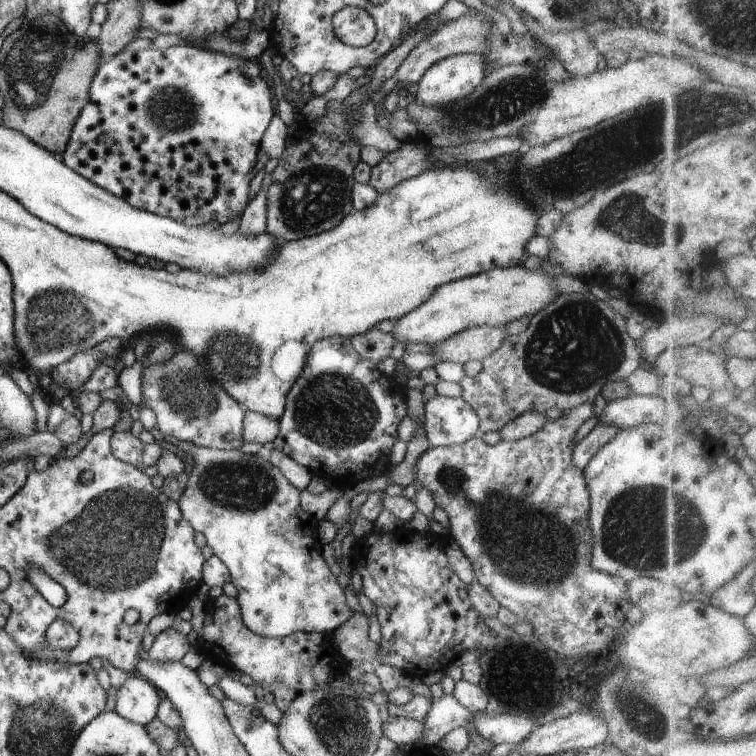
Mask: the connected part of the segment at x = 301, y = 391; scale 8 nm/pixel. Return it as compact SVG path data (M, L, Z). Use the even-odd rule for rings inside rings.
M330 336L315 342L308 353L306 366L304 366L300 378L296 379L294 386L290 388L290 392L288 392L288 396L286 397L284 412L282 412L282 416L278 420L280 432L278 433L278 438L274 439L273 448L286 456L290 456L290 458L294 458L298 464L306 466L310 471L314 470L314 468L321 468L330 472L330 474L334 474L335 479L330 481L329 486L344 489L345 491L348 491L349 488L358 482L362 482L367 478L377 477L381 473L384 473L391 466L390 464L392 464L390 454L392 452L392 446L398 440L398 424L402 422L404 417L408 416L408 412L405 400L406 386L399 383L396 377L384 374L376 365L377 364L374 364L372 360L362 358L362 356L354 350L349 338L343 336Z

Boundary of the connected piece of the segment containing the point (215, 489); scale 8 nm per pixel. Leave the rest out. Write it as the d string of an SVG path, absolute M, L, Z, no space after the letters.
M180 441L177 448L190 456L193 462L192 473L188 478L186 488L184 488L184 494L177 500L178 508L180 508L182 516L190 523L190 526L192 526L195 532L204 535L206 544L212 548L213 554L220 558L224 562L224 566L228 568L230 582L236 586L238 591L235 599L241 608L243 623L250 632L258 634L258 636L266 636L266 638L282 638L297 632L328 633L336 630L348 618L354 616L355 612L347 604L342 585L334 577L330 567L326 564L324 558L322 558L321 550L323 544L318 540L316 535L315 525L317 521L315 517L309 515L300 507L300 491L290 484L278 467L272 465L270 461L256 456L256 454L246 454L241 450L227 451L224 449L206 448L204 446L196 446L196 444L188 441Z

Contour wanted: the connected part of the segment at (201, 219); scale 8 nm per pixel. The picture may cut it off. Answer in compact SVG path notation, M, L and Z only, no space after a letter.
M183 44L162 50L158 48L136 52L123 50L100 64L98 72L90 83L90 100L74 123L68 146L60 156L66 166L69 166L76 174L80 174L96 186L102 187L106 192L114 194L116 198L122 198L122 200L129 202L130 206L134 206L134 208L170 218L170 220L176 220L176 222L186 223L186 226L202 226L210 221L216 221L220 225L225 224L242 216L242 212L244 212L250 200L248 195L250 180L254 177L252 171L256 165L260 141L270 121L274 118L270 84L269 79L263 76L254 60L251 61L212 49Z

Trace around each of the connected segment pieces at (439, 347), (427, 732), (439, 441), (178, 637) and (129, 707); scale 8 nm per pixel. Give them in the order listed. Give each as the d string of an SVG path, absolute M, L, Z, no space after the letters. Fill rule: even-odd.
M472 327L446 338L432 347L430 354L436 355L439 362L466 364L468 360L484 360L490 356L510 334L510 327Z
M444 694L434 698L427 717L423 718L424 736L414 745L416 749L435 749L440 738L455 728L466 726L472 720L474 712L462 706L454 695Z
M462 397L429 398L425 402L424 432L430 447L448 447L479 436L478 414Z
M170 626L155 636L148 658L154 662L178 662L190 648L186 635Z
M131 674L116 692L114 711L126 720L146 726L156 718L161 692L138 674Z

